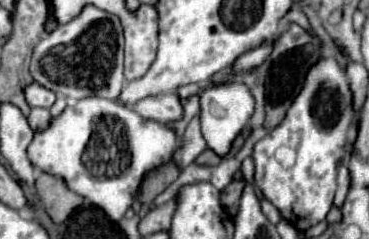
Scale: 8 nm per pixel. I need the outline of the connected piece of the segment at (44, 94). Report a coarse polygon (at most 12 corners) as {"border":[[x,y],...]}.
{"border":[[32,83],[26,87],[30,107],[50,109],[56,93]]}

